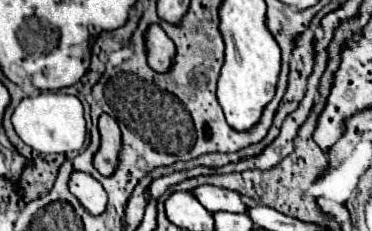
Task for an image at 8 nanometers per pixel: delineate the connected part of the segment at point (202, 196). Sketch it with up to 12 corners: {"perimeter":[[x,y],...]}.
{"perimeter":[[198,186],[194,196],[210,212],[246,212],[242,196],[216,186]]}

